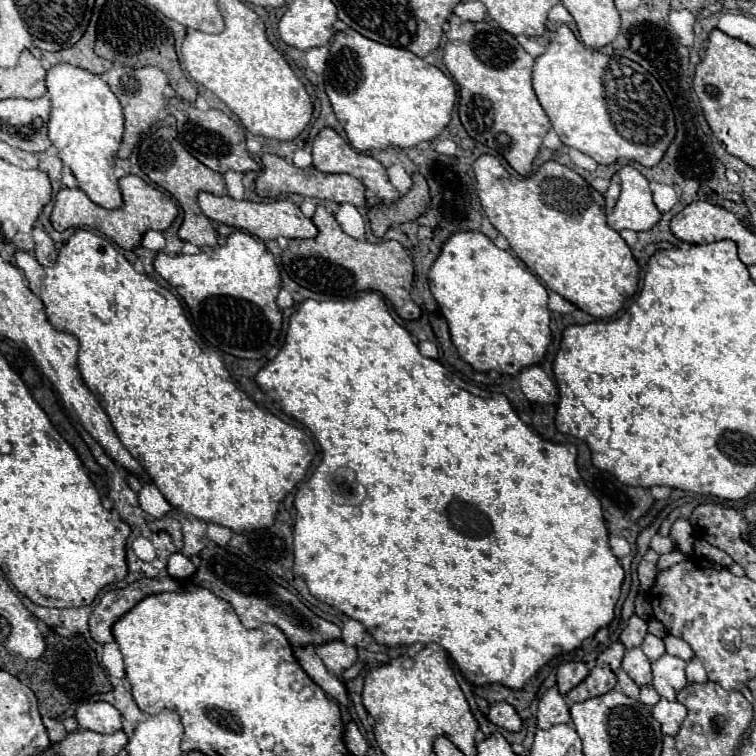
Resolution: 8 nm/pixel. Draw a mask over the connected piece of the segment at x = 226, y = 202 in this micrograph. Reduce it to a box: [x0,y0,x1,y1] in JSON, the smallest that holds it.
[198,192,318,240]

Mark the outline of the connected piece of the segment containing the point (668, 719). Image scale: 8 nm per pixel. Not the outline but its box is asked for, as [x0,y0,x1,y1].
[654,698,688,736]

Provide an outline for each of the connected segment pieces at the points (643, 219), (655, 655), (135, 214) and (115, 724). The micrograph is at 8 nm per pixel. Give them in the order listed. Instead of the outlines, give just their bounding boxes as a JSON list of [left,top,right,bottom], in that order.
[[604,166,662,230],[640,634,666,662],[52,174,178,250],[76,702,122,734]]

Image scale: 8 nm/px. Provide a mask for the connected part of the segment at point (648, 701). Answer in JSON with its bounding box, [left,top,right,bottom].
[640,686,660,706]

